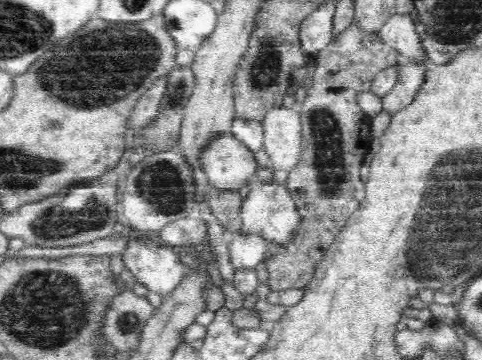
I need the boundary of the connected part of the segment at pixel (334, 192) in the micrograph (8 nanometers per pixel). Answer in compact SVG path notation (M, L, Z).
M353 18L343 31L334 34L327 46L318 50L314 56L316 68L313 84L307 90L303 100L300 116L302 117L302 147L299 162L288 171L285 185L294 198L297 210L302 214L302 226L299 235L293 241L278 246L278 251L263 261L269 271L268 286L272 290L286 288L302 288L313 278L316 266L324 259L331 242L339 235L347 217L357 210L363 200L365 187L359 173L366 155L370 152L371 132L370 118L357 103L360 92L370 92L371 86L378 74L384 70L395 68L400 62L401 54L393 46L389 46L381 37L379 28L365 28L359 20Z

